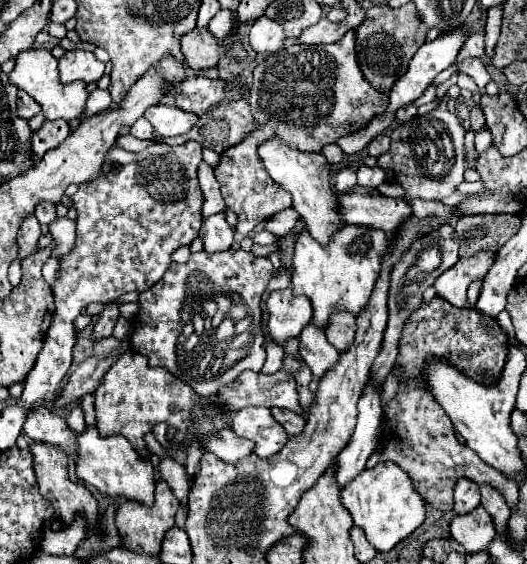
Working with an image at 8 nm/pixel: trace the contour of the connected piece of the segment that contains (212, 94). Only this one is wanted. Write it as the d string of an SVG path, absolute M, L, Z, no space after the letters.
M188 76L176 94L176 106L184 112L202 116L208 108L220 104L226 98L228 84L220 78L210 80L204 76Z

